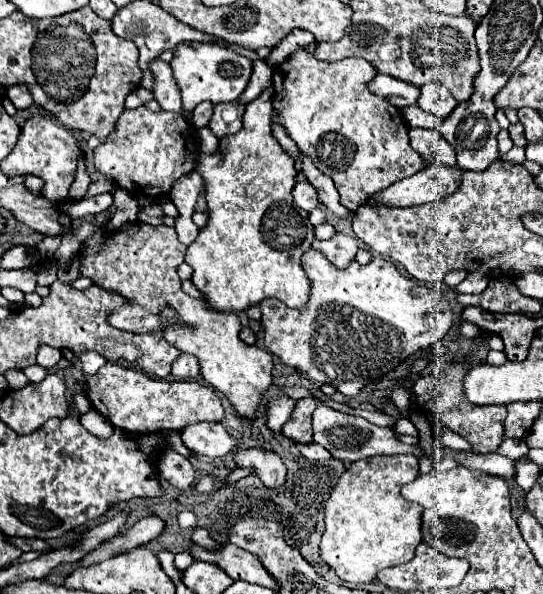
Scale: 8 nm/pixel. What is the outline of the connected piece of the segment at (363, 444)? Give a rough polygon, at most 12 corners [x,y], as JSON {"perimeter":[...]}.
{"perimeter":[[328,406],[314,410],[318,442],[342,462],[426,456],[392,428]]}

